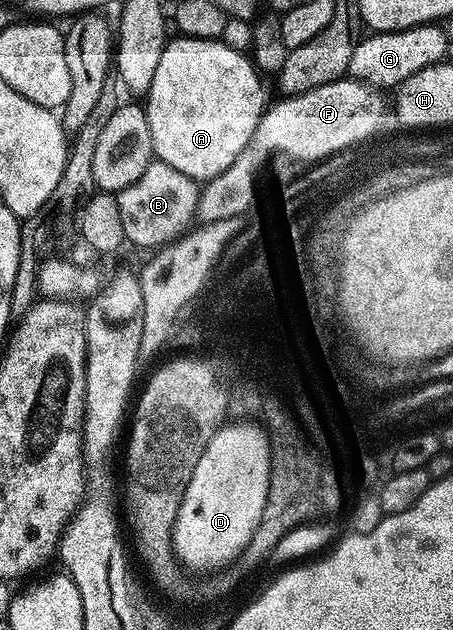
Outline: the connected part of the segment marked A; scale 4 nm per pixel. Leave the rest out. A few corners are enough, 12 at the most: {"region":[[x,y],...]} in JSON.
{"region":[[168,39],[145,93],[151,147],[196,182],[263,117],[263,84],[218,39]]}

